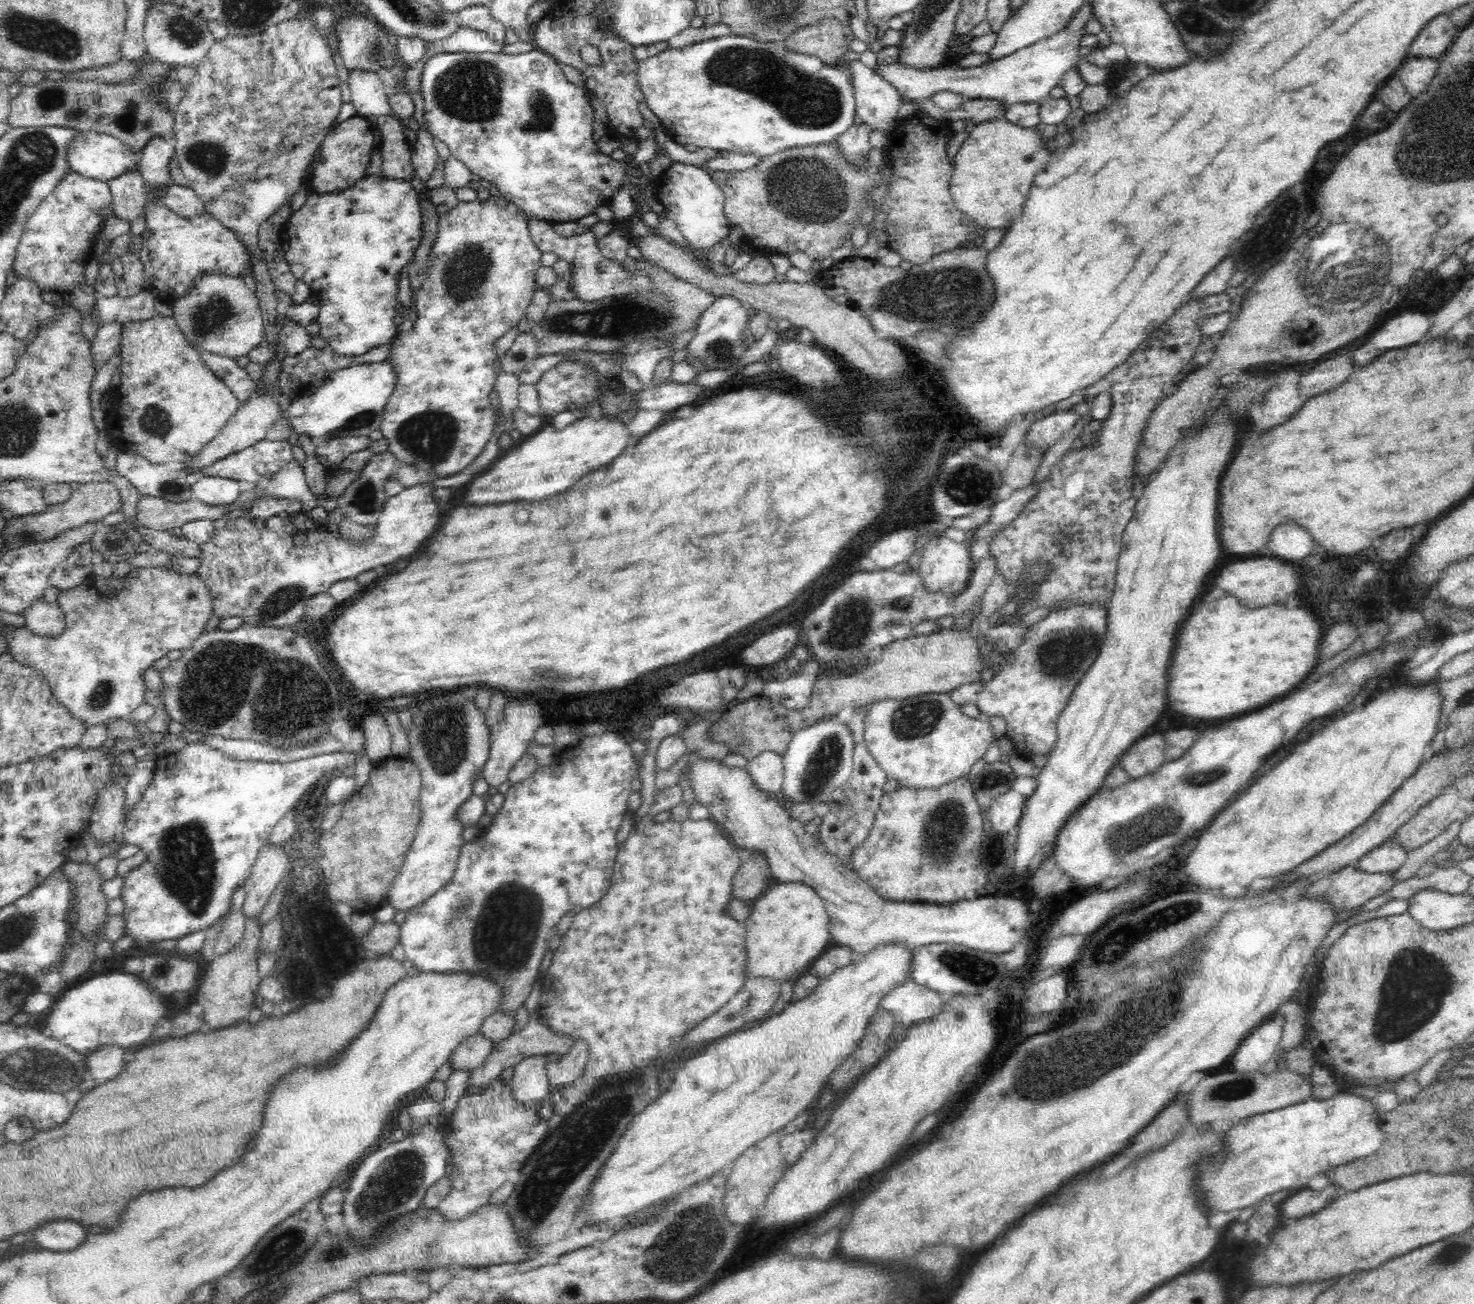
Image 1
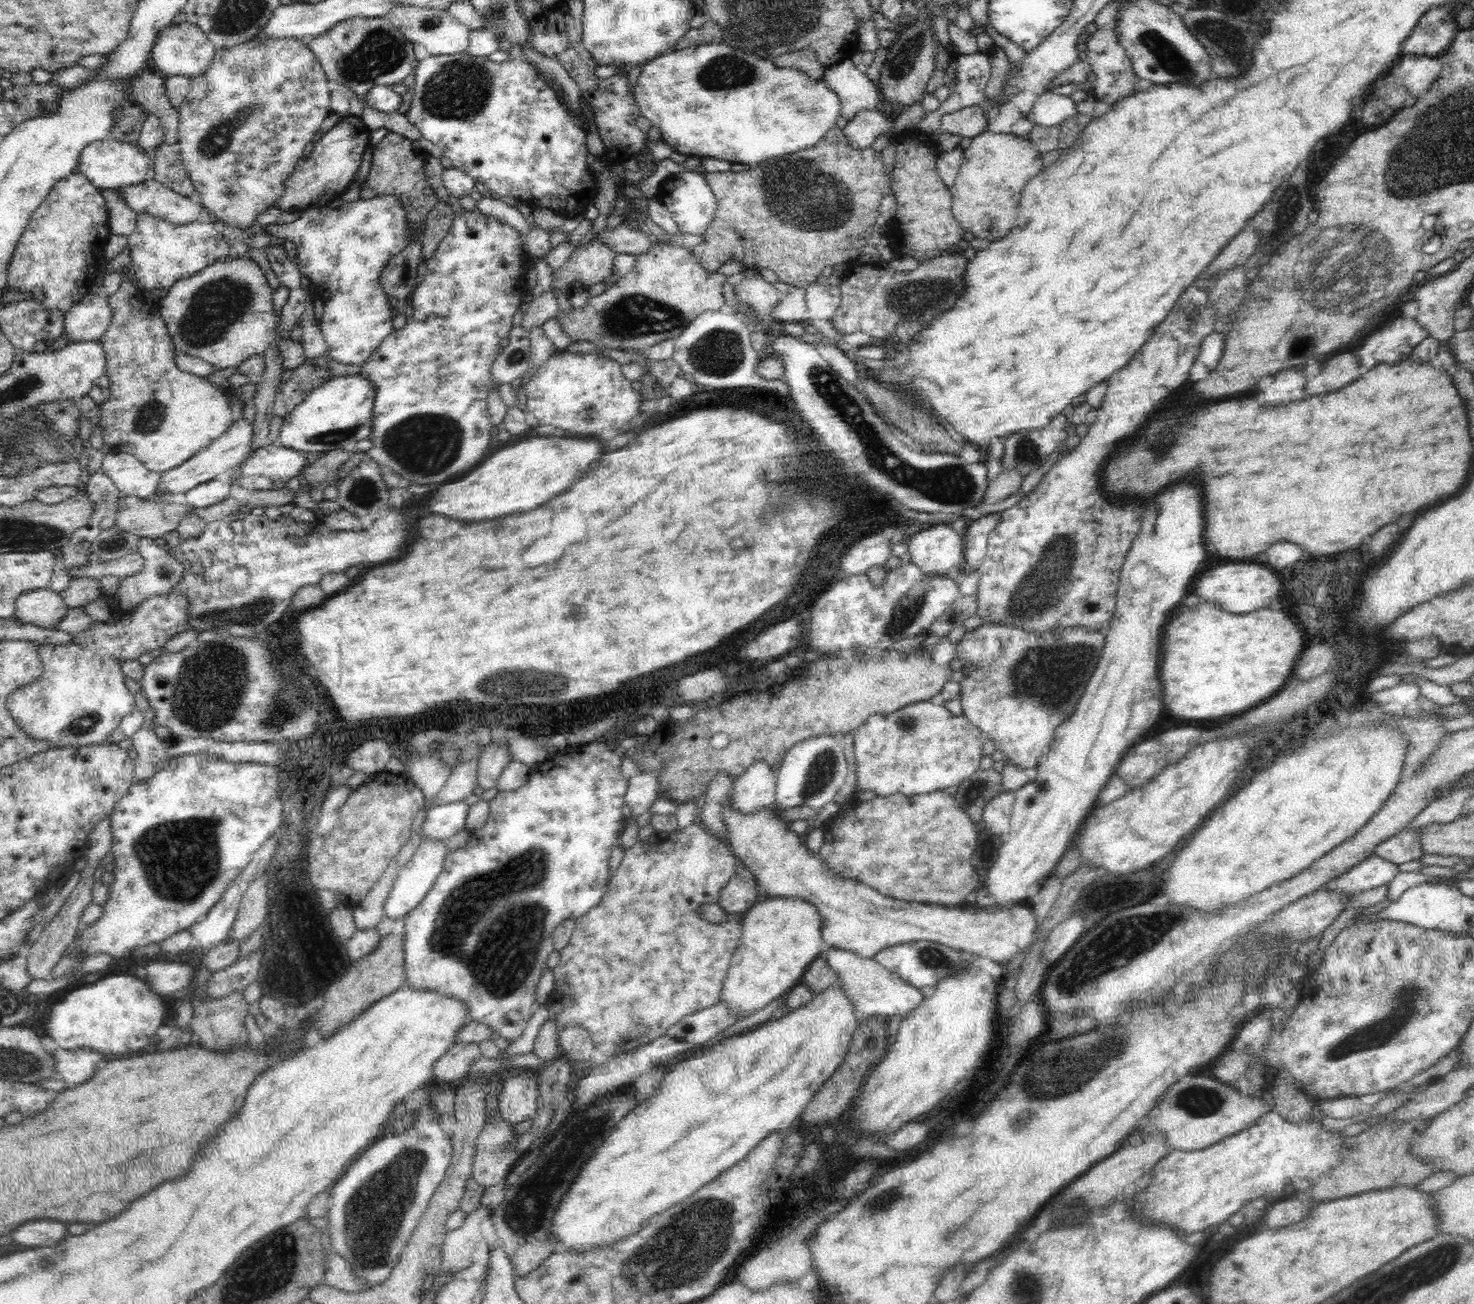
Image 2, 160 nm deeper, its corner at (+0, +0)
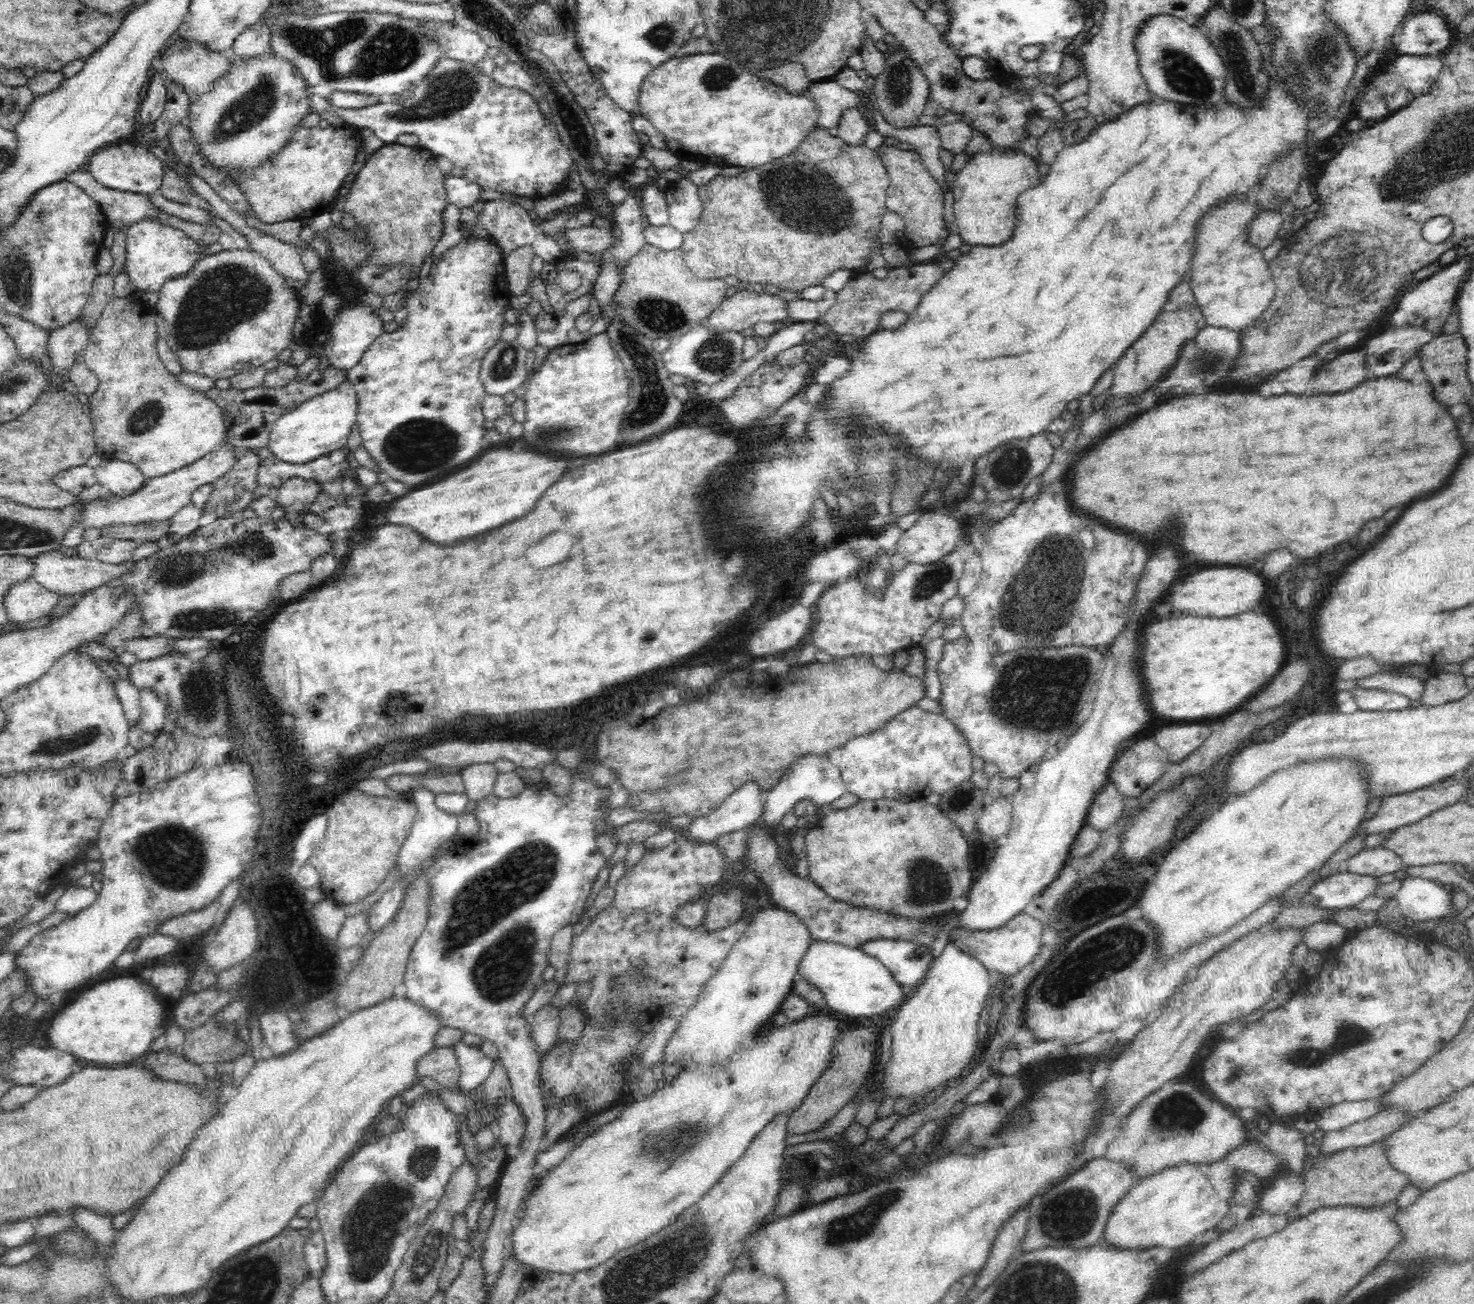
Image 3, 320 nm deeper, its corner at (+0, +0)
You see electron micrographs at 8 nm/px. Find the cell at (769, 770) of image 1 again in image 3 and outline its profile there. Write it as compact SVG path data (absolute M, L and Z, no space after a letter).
M746 782L705 817L696 817L680 833L696 842L714 843L722 834L749 829L760 818L765 801L758 783Z

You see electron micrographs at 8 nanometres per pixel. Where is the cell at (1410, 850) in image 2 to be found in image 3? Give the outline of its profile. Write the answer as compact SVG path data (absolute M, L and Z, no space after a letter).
M1387 848L1362 849L1345 860L1346 871L1362 876L1381 877L1403 868L1402 859Z

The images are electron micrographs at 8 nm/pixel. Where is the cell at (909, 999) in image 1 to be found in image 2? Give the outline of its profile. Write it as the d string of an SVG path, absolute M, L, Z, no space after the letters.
M828 947L822 953L823 959L830 967L830 970L837 972L845 996L855 1006L856 1012L862 1019L882 1018L894 1016L894 1014L900 1014L905 1018L925 998L919 988L910 986L905 980L882 966L882 963L874 958L864 959L854 952L836 947Z

